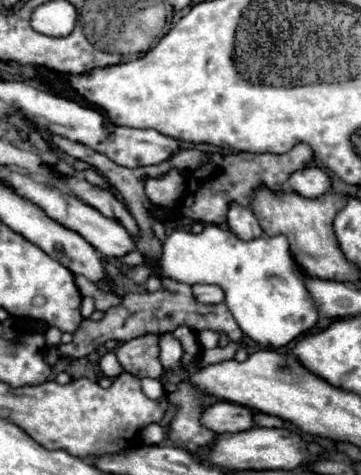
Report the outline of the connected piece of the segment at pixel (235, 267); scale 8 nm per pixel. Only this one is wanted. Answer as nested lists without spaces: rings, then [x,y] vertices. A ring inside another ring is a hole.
[[[206,225],[198,235],[174,231],[162,241],[162,255],[156,269],[160,275],[168,275],[186,285],[220,285],[226,295],[224,301],[244,335],[264,347],[284,347],[298,335],[310,331],[318,321],[318,311],[298,275],[302,269],[292,259],[284,235],[262,235],[252,241],[242,241],[218,225]]]

